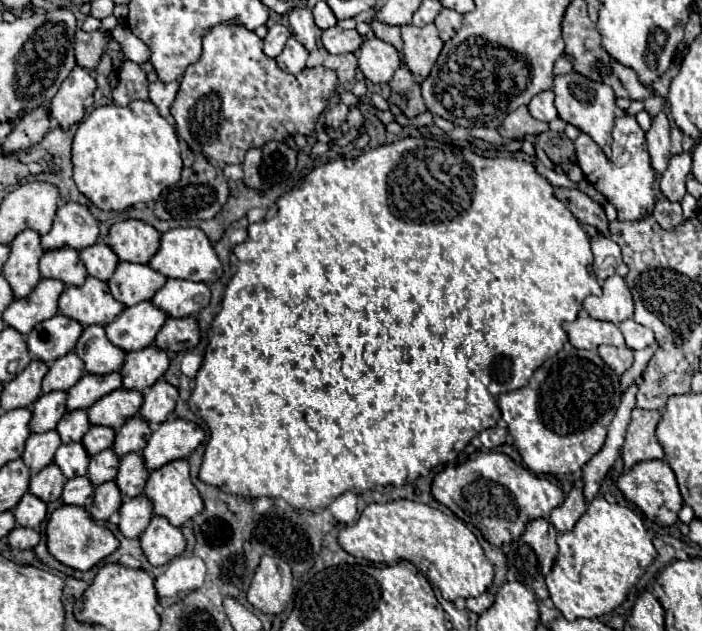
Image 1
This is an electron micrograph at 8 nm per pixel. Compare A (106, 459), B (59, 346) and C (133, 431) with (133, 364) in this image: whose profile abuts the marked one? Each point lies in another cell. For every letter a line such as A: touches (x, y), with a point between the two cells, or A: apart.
A: apart
B: apart
C: apart

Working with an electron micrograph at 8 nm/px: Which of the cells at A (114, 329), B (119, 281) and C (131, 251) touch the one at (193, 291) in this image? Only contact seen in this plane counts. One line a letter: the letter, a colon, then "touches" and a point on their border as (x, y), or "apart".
A: touches (159, 308)
B: touches (159, 290)
C: apart

